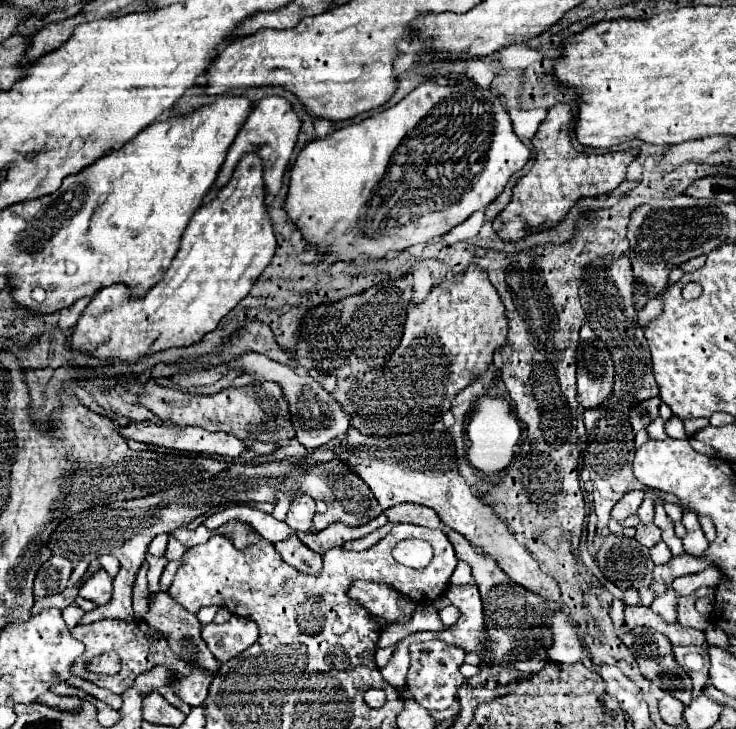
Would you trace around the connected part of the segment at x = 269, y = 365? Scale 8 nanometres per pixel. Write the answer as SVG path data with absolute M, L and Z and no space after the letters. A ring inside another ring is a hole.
M255 353L243 355L241 359L235 361L235 365L239 365L247 375L271 379L271 381L279 383L279 387L283 389L283 393L287 397L287 403L291 407L291 421L293 421L293 427L297 431L297 439L309 450L309 454L300 460L305 470L312 468L317 463L312 457L315 449L329 443L333 437L345 437L349 421L351 421L349 415L345 415L341 405L313 377L297 375L291 367L281 365L281 363L277 363L277 361L273 361L265 355L255 355Z

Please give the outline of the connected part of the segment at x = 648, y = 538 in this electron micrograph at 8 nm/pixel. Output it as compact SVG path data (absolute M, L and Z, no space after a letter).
M653 522L649 524L639 524L637 526L637 535L635 539L645 545L645 547L653 547L657 541L661 541L661 529Z

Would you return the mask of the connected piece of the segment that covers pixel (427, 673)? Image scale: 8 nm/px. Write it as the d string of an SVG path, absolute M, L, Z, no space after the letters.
M433 639L425 643L413 643L409 647L409 655L411 667L407 673L407 687L413 693L415 701L429 711L450 707L453 699L457 697L457 689L465 683L465 677L459 671L459 665L465 661L465 651L459 647L445 645L439 639Z

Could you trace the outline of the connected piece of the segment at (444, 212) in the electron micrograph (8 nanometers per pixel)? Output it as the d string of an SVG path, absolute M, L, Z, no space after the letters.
M427 81L421 83L415 91L411 91L403 101L399 101L397 105L379 111L375 115L371 115L369 119L363 119L359 123L347 125L345 129L333 131L331 135L323 137L323 139L315 139L311 141L297 157L295 165L291 167L289 173L289 193L285 199L285 211L287 217L295 223L295 227L301 231L303 239L315 247L315 251L319 253L327 253L327 255L335 255L335 261L355 261L359 257L365 259L383 259L389 251L403 251L409 249L411 245L417 243L427 243L433 237L445 235L451 231L451 227L463 223L467 217L471 217L471 213L485 209L489 203L493 203L505 189L509 177L523 169L525 163L529 161L529 149L523 145L523 141L515 135L513 125L511 125L511 117L509 113L503 109L503 103L497 95L493 95L491 91L483 91L481 87L473 85L473 83L459 83L459 85L439 85L435 81Z

